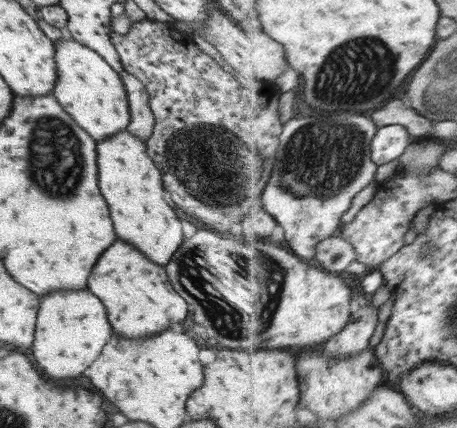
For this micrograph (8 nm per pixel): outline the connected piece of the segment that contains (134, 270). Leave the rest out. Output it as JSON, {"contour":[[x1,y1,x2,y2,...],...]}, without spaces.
{"contour":[[115,241,111,249,105,249,87,277,87,287,103,303,107,311,107,321,117,337,127,339,147,339,161,333,173,325,179,325,187,317,185,301,167,283,163,267,147,263,145,255,121,241]]}

